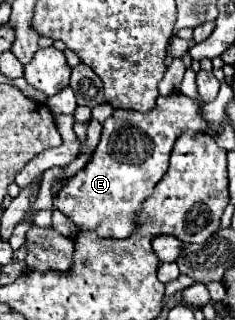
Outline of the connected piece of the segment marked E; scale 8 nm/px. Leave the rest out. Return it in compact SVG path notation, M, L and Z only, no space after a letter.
M183 93L157 97L155 107L145 115L139 111L115 109L103 123L101 141L89 163L55 195L55 209L69 217L79 231L97 231L105 237L127 239L135 231L135 215L141 209L141 203L163 179L169 165L169 153L185 131L215 135L201 115L199 101L185 97Z

